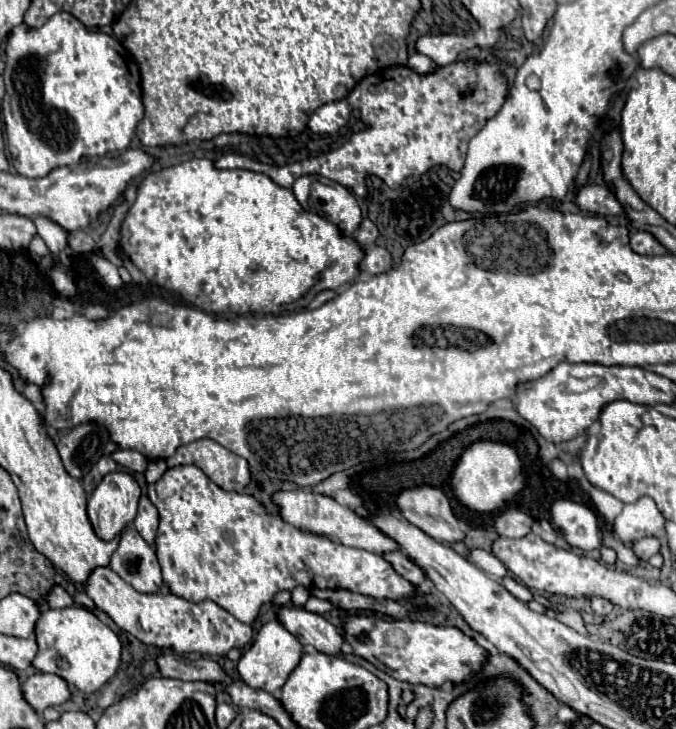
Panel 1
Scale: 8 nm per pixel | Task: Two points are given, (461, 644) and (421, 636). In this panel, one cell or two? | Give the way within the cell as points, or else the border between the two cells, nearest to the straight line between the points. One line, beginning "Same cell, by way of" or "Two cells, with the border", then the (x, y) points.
Same cell, by way of (441, 635)

